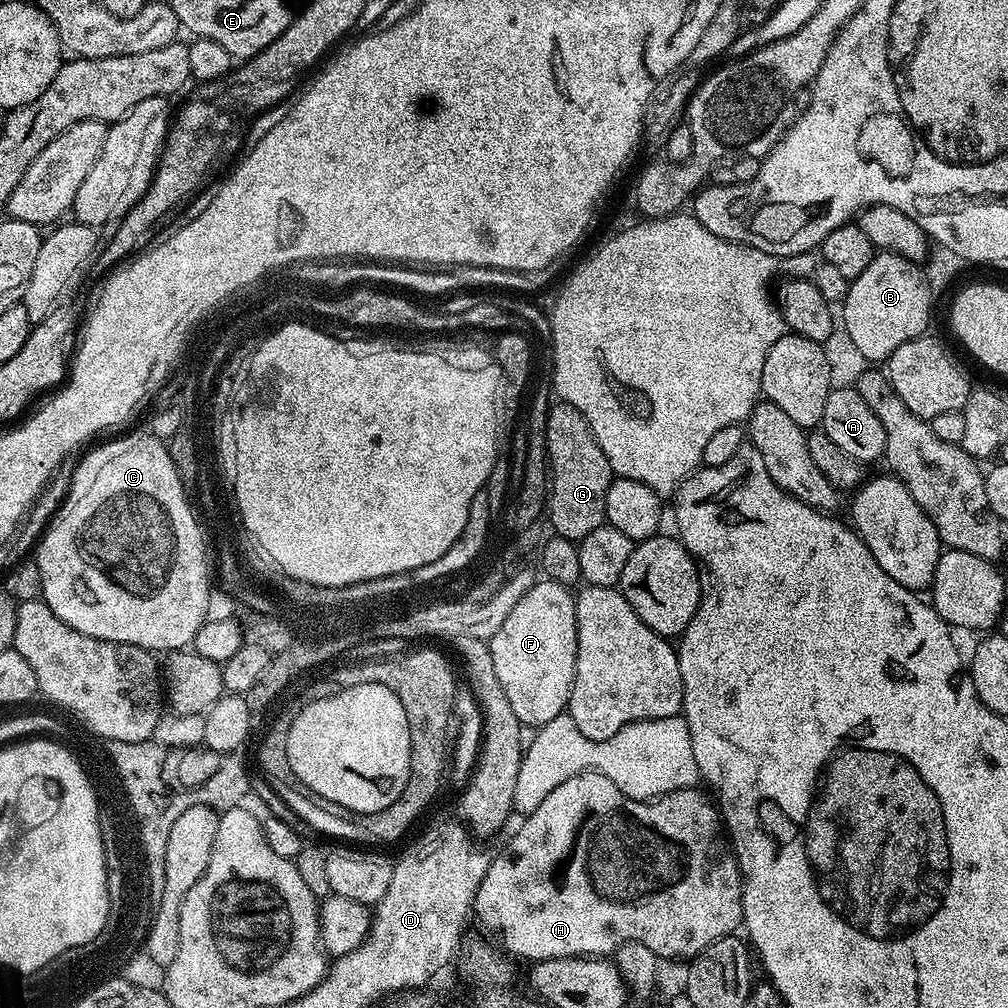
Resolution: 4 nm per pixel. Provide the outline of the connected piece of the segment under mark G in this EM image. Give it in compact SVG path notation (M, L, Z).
M556 402L556 405L553 403L548 409L548 417L544 425L550 473L550 495L546 500L546 508L549 513L552 511L551 531L555 535L579 542L582 538L586 538L586 534L590 534L590 530L598 530L598 526L605 523L606 494L612 485L614 473L602 446L598 446L598 438L594 438L586 418L581 412L574 410L574 406L563 402Z

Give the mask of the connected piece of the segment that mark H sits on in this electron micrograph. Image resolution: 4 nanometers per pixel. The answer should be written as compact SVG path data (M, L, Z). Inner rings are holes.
M583 772L574 778L566 778L562 786L554 786L554 790L550 790L550 794L542 798L542 802L533 813L519 821L520 829L509 838L508 845L497 856L491 857L486 878L482 878L476 891L474 920L477 920L482 927L489 928L494 935L500 936L499 943L509 957L521 956L522 959L528 960L527 962L571 956L608 958L615 953L618 946L631 940L642 946L650 946L650 950L654 950L658 958L697 956L724 936L733 935L741 927L744 918L740 901L744 889L740 863L736 860L735 852L732 851L717 805L711 799L708 801L700 791L699 787L683 788L655 800L635 800L622 794L622 790L618 790L618 786L610 782L610 778L597 772Z

